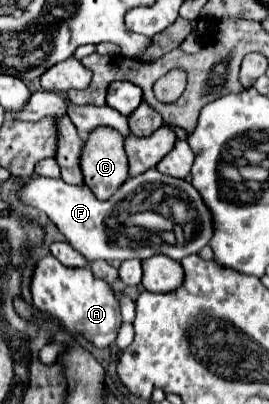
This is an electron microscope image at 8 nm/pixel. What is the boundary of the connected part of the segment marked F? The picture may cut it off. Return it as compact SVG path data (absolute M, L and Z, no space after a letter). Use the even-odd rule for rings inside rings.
M153 168L153 170L147 170L147 172L141 174L141 176L127 178L127 180L123 182L123 186L121 186L109 200L105 200L105 202L97 200L97 198L93 196L93 192L91 192L85 184L73 186L73 184L63 182L61 178L55 180L55 178L43 178L43 176L31 178L31 180L23 186L23 190L19 192L19 196L21 196L21 200L23 200L25 204L35 206L37 210L45 212L45 214L49 216L49 220L59 228L59 232L67 238L67 242L69 242L71 246L75 246L75 250L81 252L87 260L107 260L107 262L113 262L113 260L119 260L119 262L121 262L121 260L129 260L129 258L145 260L145 258L149 258L149 256L153 256L153 254L167 254L167 256L173 258L173 260L181 260L181 258L185 258L185 256L197 254L205 244L209 244L209 240L213 238L213 232L215 232L213 214L211 214L211 210L207 208L207 204L203 202L203 198L199 196L199 192L193 188L193 184L189 184L189 182L185 182L185 180L177 180L177 178L165 176L165 174L157 172L155 168ZM147 182L163 182L163 184L171 184L171 186L177 186L177 188L181 188L183 192L187 192L189 200L195 204L197 218L199 218L199 222L201 222L199 234L195 234L189 244L185 244L185 246L153 244L153 246L137 248L137 246L119 246L119 242L109 242L109 234L107 234L107 224L105 224L105 220L109 218L113 206L115 206L119 200L123 200L123 198L135 194L135 190L137 190L139 186L143 186L143 184L147 184Z

